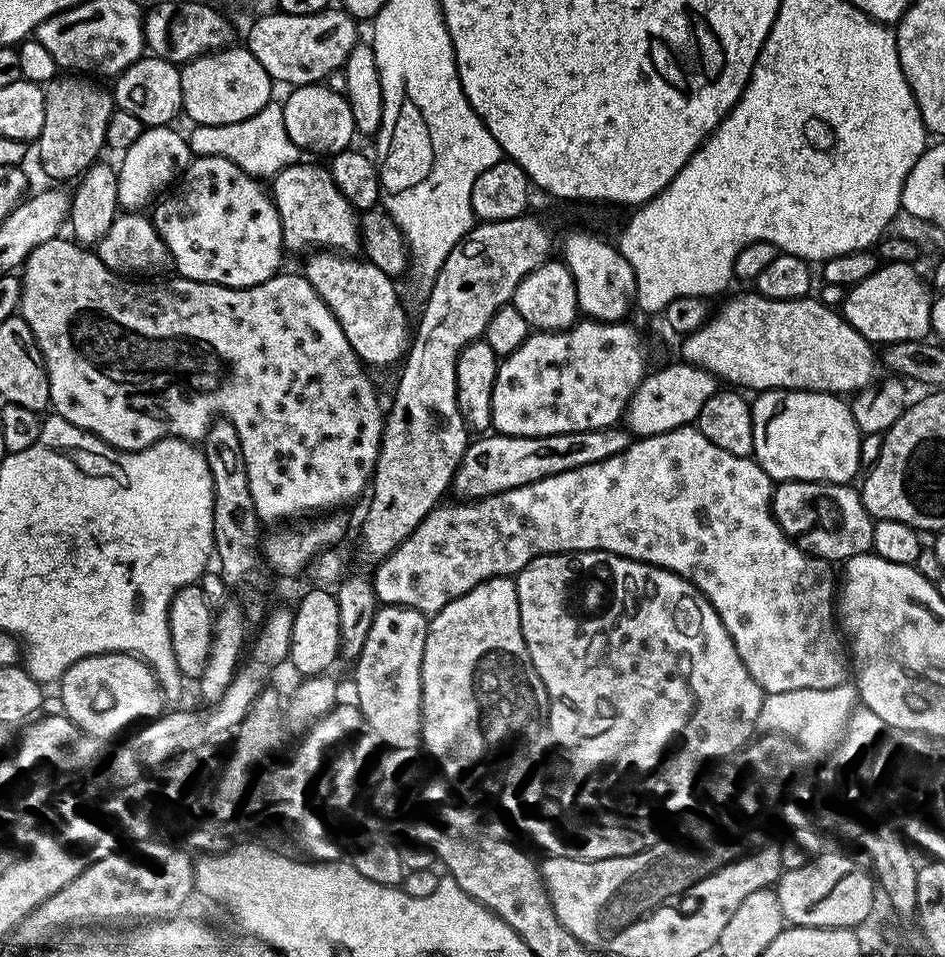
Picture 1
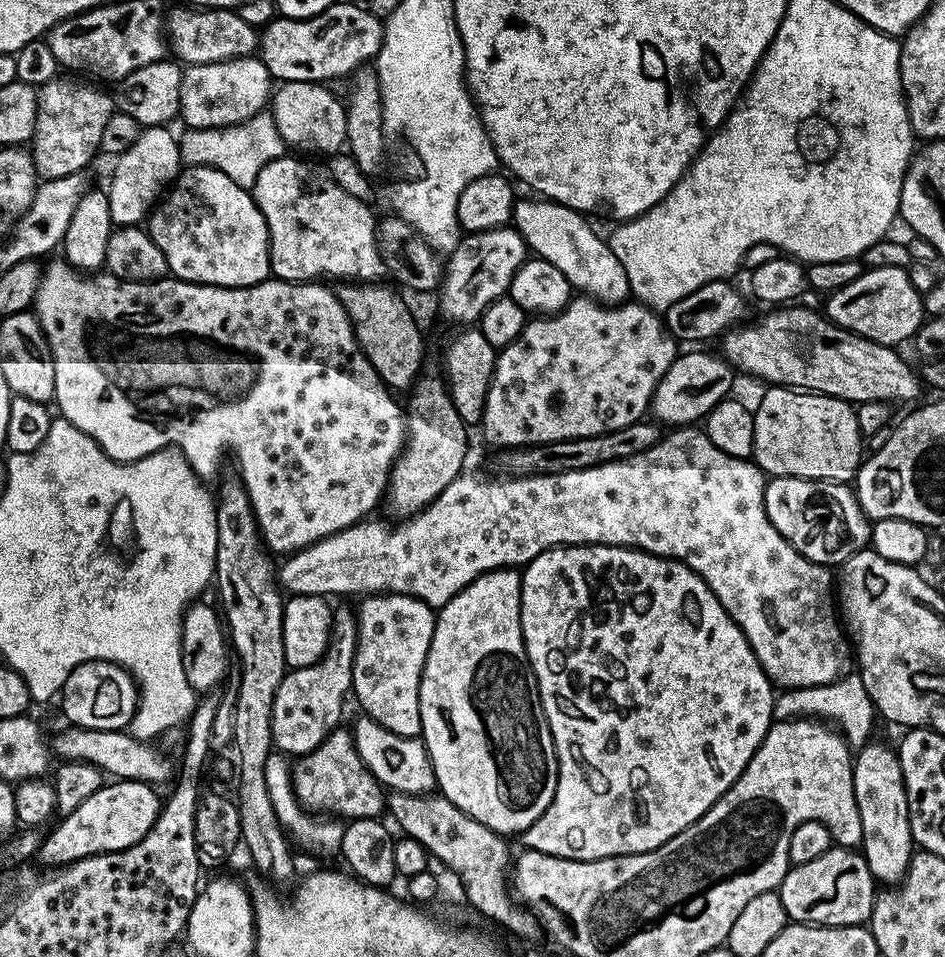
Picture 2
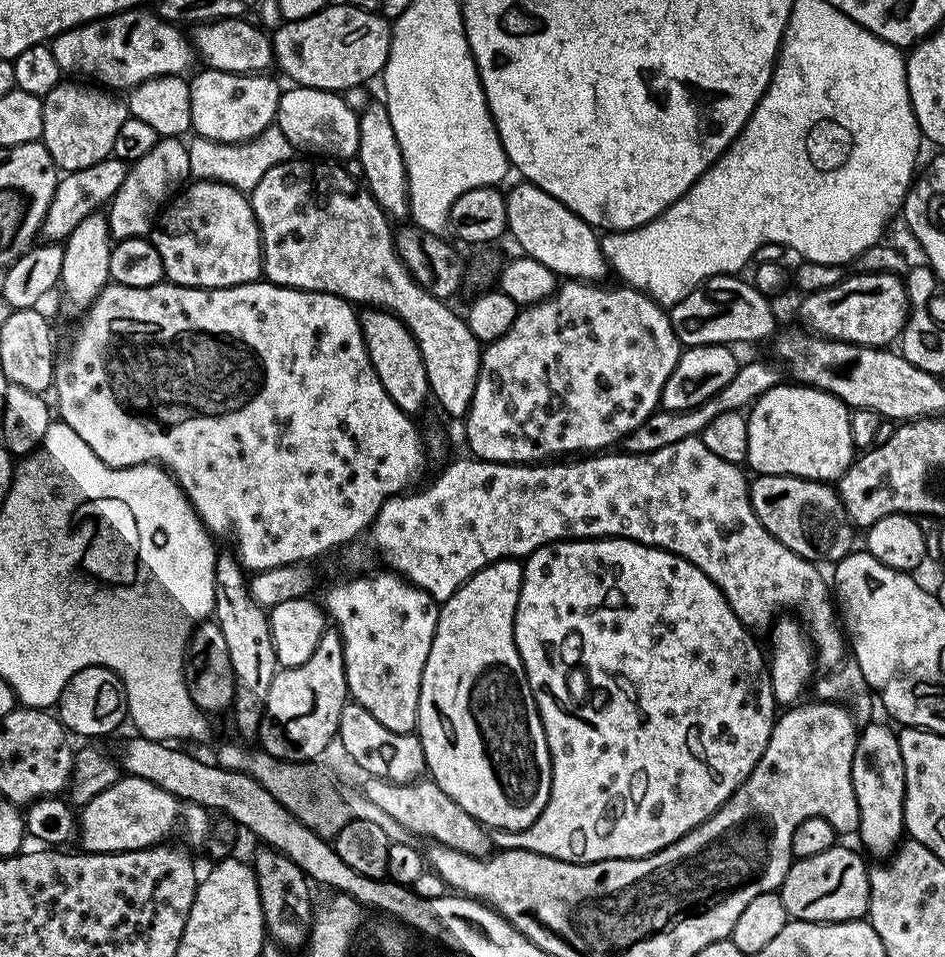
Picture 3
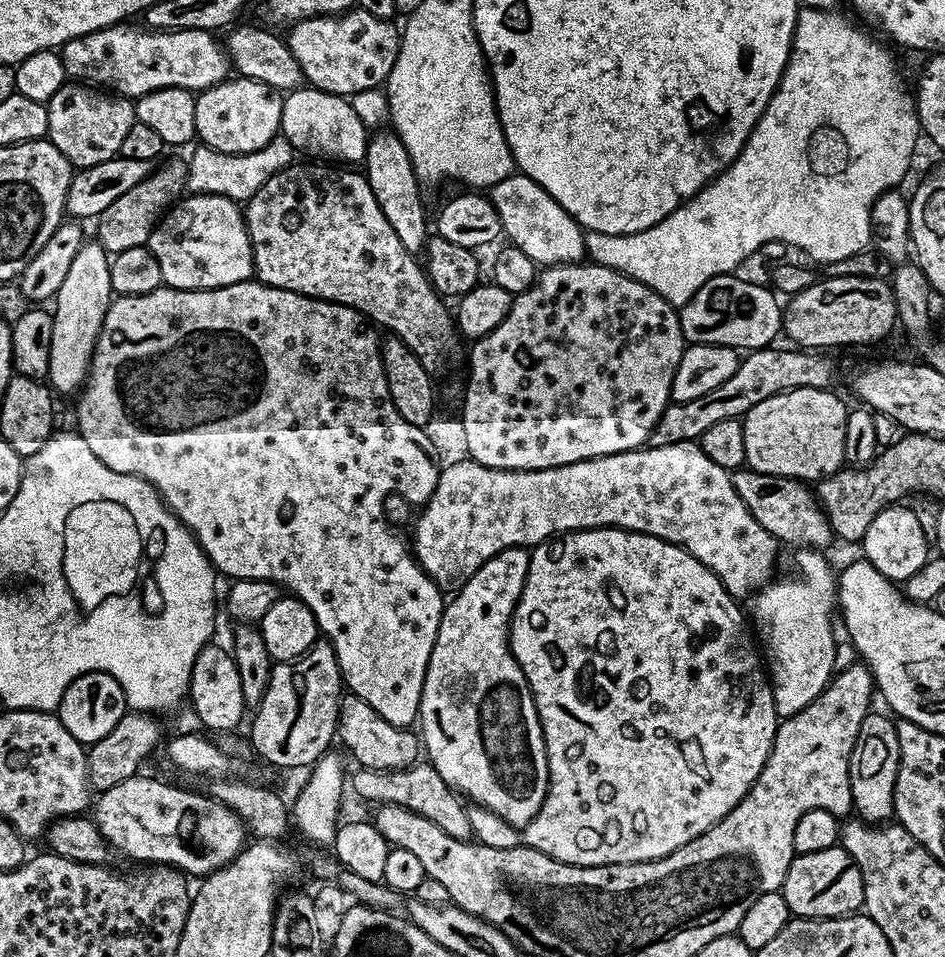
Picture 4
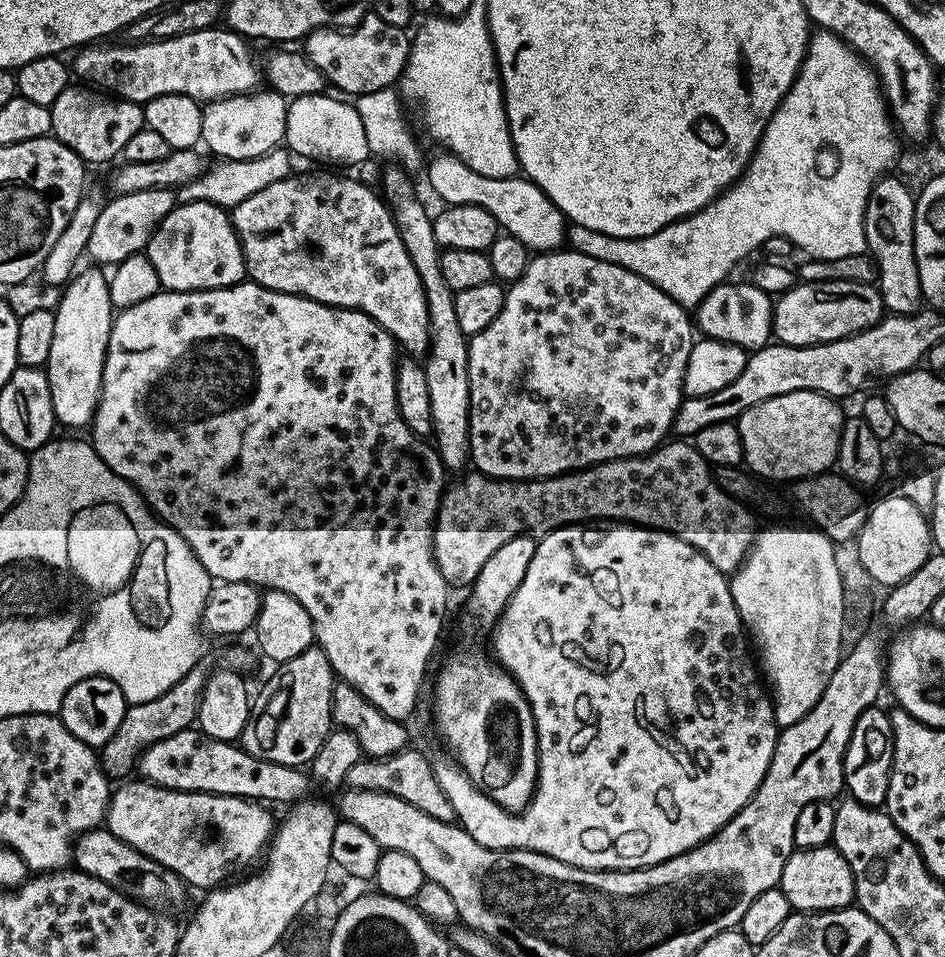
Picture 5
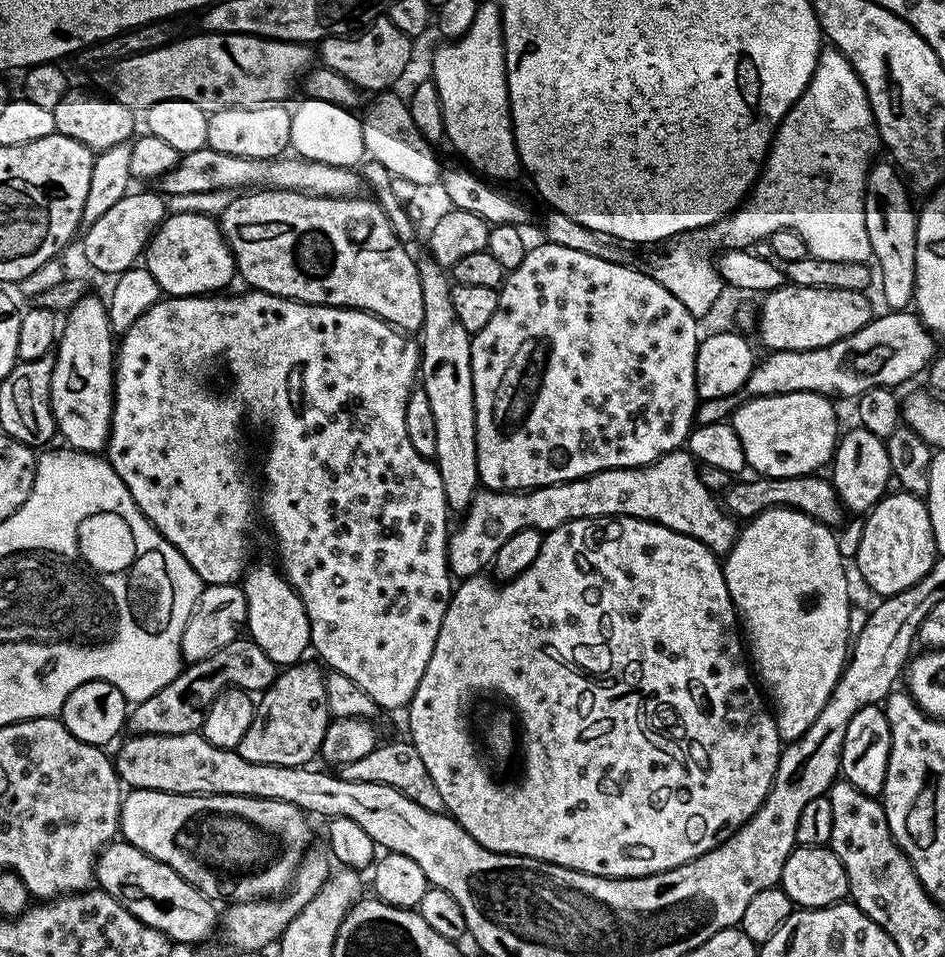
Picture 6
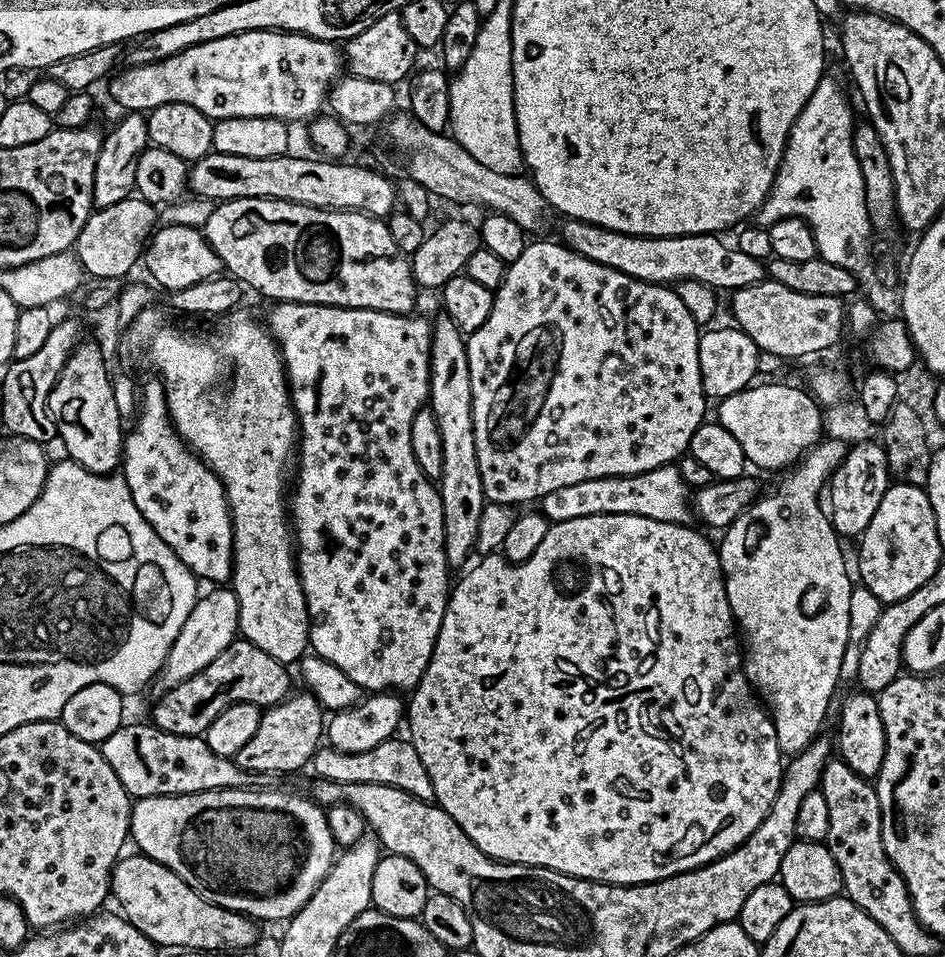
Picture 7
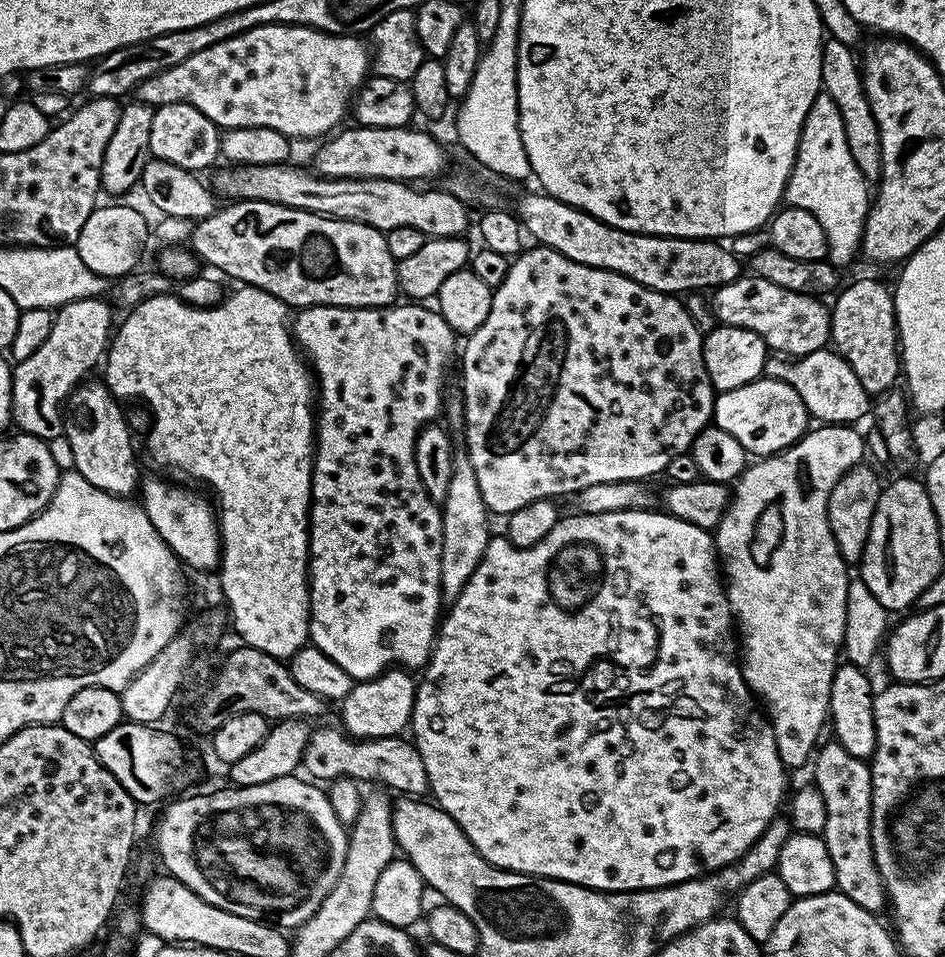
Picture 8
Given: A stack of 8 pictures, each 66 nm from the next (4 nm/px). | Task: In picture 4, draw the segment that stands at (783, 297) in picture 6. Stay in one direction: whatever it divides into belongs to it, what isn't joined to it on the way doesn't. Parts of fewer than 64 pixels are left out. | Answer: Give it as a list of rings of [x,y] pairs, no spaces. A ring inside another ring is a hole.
[[[828,276],[783,305],[783,335],[804,350],[832,350],[847,344],[874,344],[897,327],[892,285],[878,278]]]

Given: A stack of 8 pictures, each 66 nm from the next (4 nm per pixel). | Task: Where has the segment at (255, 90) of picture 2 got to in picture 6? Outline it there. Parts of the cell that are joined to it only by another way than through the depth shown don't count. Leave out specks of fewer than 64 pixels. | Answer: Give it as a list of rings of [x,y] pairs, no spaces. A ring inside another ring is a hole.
[[[284,102],[220,108],[209,115],[207,147],[251,160],[274,160],[289,151],[291,121],[292,113]]]

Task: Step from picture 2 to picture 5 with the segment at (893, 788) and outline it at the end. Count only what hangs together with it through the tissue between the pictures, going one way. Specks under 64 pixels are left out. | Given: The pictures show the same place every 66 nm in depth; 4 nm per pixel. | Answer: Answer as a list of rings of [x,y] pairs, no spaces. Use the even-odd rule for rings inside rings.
[[[880,706],[864,711],[854,722],[848,749],[844,755],[844,786],[851,799],[862,802],[868,808],[880,808],[887,801],[892,759],[894,758],[894,726],[891,715]]]

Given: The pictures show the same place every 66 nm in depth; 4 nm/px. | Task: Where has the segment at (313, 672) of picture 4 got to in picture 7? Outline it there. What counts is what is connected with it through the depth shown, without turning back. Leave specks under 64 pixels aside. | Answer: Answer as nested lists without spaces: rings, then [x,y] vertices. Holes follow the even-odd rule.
[[[300,690],[296,694],[289,694],[279,704],[261,711],[254,738],[250,738],[250,742],[246,742],[246,746],[242,746],[234,758],[239,768],[257,774],[296,772],[307,766],[312,755],[312,759],[317,755],[326,732],[325,709],[320,707],[320,701],[311,692]]]

